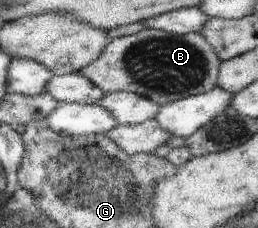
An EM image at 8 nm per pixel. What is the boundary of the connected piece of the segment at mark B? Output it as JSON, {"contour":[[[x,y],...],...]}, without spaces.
{"contour":[[[147,28],[133,35],[118,37],[91,65],[80,71],[104,93],[135,92],[159,105],[204,94],[220,82],[222,61],[203,34],[170,34]]]}

